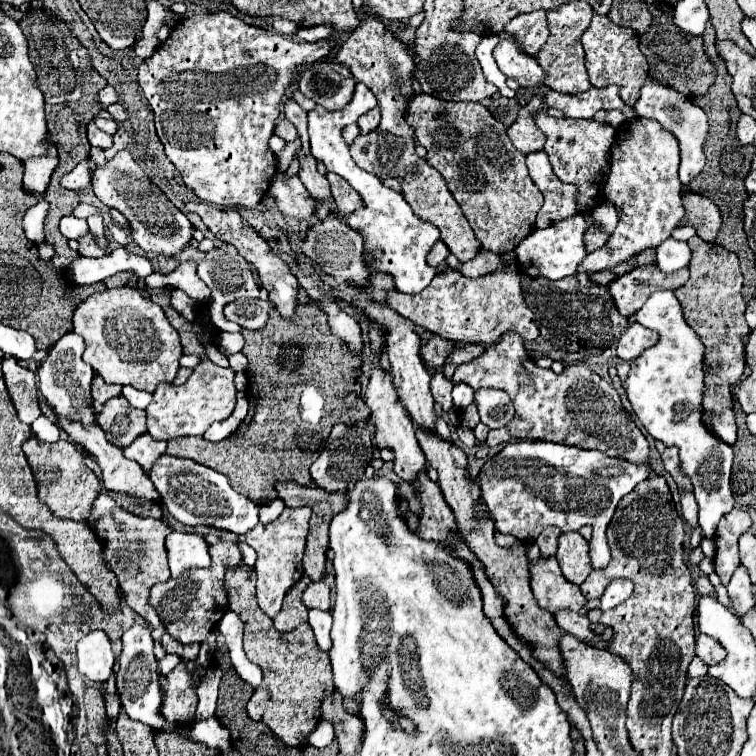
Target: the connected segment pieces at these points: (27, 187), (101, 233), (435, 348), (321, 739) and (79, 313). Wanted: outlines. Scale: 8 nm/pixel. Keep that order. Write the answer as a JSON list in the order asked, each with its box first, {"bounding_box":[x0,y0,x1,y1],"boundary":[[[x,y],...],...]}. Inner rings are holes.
[{"bounding_box":[22,143,58,195],"boundary":[[[48,143],[46,149],[50,151],[50,157],[36,157],[36,159],[26,159],[24,161],[24,181],[22,189],[28,195],[42,195],[50,183],[50,177],[54,169],[58,167],[58,157],[54,157],[56,145]]]},{"bounding_box":[88,215,106,247],"boundary":[[[90,215],[88,219],[88,229],[90,233],[94,233],[94,237],[98,237],[98,245],[106,247],[106,229],[104,229],[104,219],[100,215]]]},{"bounding_box":[420,335,454,369],"boundary":[[[432,335],[424,347],[420,349],[420,357],[426,365],[426,369],[436,369],[436,367],[442,367],[444,365],[444,359],[448,357],[448,353],[454,349],[454,343],[448,343],[446,339],[440,339],[436,335]]]},{"bounding_box":[306,721,336,745],"boundary":[[[320,721],[316,725],[316,729],[306,737],[308,745],[328,745],[328,743],[334,741],[336,735],[334,735],[334,729],[332,729],[332,725],[328,721]]]},{"bounding_box":[72,287,182,393],"boundary":[[[118,287],[118,289],[106,289],[104,293],[94,293],[92,297],[82,301],[74,309],[72,325],[74,325],[74,331],[82,335],[86,343],[84,361],[92,365],[92,369],[110,383],[132,385],[134,389],[152,393],[160,381],[172,383],[180,369],[178,359],[182,355],[182,345],[180,345],[178,331],[168,323],[164,311],[156,303],[152,303],[148,297],[144,297],[138,289]]]}]

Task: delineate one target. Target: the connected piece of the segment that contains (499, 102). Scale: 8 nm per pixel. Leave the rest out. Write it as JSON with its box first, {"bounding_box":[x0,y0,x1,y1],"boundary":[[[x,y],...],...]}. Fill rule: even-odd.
{"bounding_box":[488,95,520,127],"boundary":[[[500,95],[492,97],[488,101],[488,111],[504,123],[504,127],[510,127],[514,121],[516,121],[516,115],[518,115],[518,109],[520,109],[520,101],[514,97],[514,99],[504,99]]]}

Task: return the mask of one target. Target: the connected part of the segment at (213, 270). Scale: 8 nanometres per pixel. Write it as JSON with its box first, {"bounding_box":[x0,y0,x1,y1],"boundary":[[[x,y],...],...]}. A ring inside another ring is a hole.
{"bounding_box":[196,243,260,331],"boundary":[[[226,243],[222,247],[208,251],[206,259],[202,259],[196,265],[196,273],[198,273],[198,279],[202,279],[204,285],[208,285],[212,289],[212,295],[210,295],[210,301],[208,301],[208,315],[210,315],[212,325],[218,331],[238,331],[236,323],[230,323],[228,319],[224,319],[222,309],[224,309],[224,303],[230,303],[230,301],[236,301],[236,299],[242,299],[242,297],[246,297],[246,299],[258,297],[260,287],[254,281],[254,275],[250,271],[250,263],[236,251],[234,245]],[[240,289],[244,289],[244,291],[240,291]]]}

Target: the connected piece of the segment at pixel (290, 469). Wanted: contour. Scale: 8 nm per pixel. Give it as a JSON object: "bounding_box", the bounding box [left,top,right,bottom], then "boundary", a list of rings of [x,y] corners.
{"bounding_box":[166,301,370,505],"boundary":[[[308,301],[308,303],[304,303],[304,305],[298,305],[292,319],[284,319],[276,309],[272,309],[270,315],[268,315],[266,327],[262,327],[262,329],[258,329],[258,331],[242,331],[242,335],[244,335],[244,341],[246,341],[242,353],[248,357],[248,371],[246,371],[246,375],[248,375],[248,387],[246,387],[246,397],[248,397],[248,401],[250,401],[250,411],[248,411],[246,419],[242,421],[242,425],[240,425],[230,437],[226,437],[224,441],[218,441],[218,443],[210,443],[210,441],[206,441],[204,437],[172,439],[172,441],[168,441],[166,455],[182,457],[182,459],[192,459],[192,461],[196,461],[196,463],[200,463],[200,465],[206,465],[206,467],[210,467],[210,469],[214,469],[214,471],[218,471],[218,473],[224,473],[236,493],[248,497],[250,501],[254,501],[254,503],[258,503],[258,505],[264,505],[264,503],[276,499],[276,489],[272,487],[272,483],[276,483],[278,479],[292,479],[292,481],[296,481],[296,483],[300,483],[300,485],[312,483],[312,477],[308,475],[308,469],[310,469],[310,463],[316,461],[316,455],[320,455],[320,451],[324,449],[330,429],[332,429],[336,423],[352,425],[354,421],[368,419],[368,417],[370,417],[370,409],[368,409],[368,407],[344,407],[344,405],[342,405],[342,399],[344,399],[348,393],[360,393],[360,379],[358,379],[356,373],[360,371],[360,365],[362,365],[362,363],[360,363],[360,357],[350,351],[350,347],[348,347],[346,341],[342,341],[342,339],[338,339],[336,335],[332,335],[330,325],[328,325],[328,317],[326,317],[326,313],[322,311],[320,303]]]}

